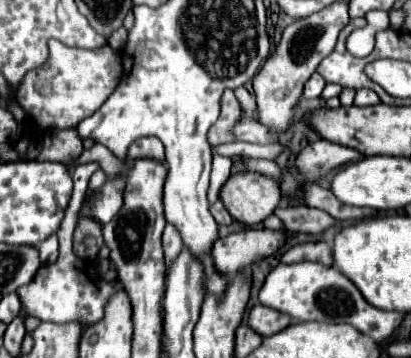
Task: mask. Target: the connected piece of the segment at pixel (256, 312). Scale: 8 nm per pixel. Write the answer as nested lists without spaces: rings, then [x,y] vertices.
[[[257,304],[249,312],[249,322],[247,324],[259,336],[273,336],[273,334],[281,332],[283,328],[287,328],[291,324],[291,320],[287,318],[287,314],[281,314],[281,312],[273,310],[273,308]]]

